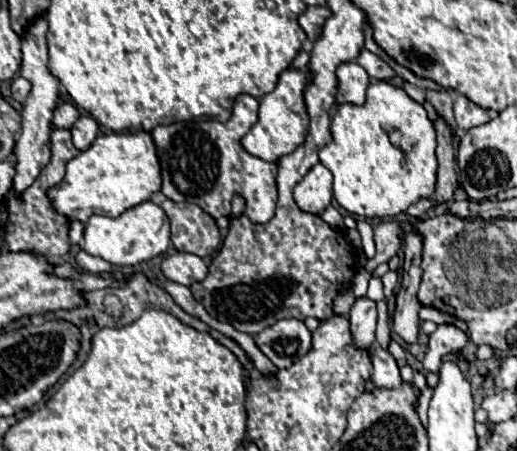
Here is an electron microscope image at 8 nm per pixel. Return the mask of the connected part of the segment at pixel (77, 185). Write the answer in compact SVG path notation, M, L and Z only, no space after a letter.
M137 131L137 133L99 135L87 151L81 151L67 163L65 179L49 191L49 197L53 201L55 211L63 213L71 221L77 219L81 223L87 223L89 217L95 213L107 217L119 217L127 209L133 209L135 205L149 201L151 195L157 191L161 191L161 165L157 163L157 147L153 147L153 139L147 131Z

